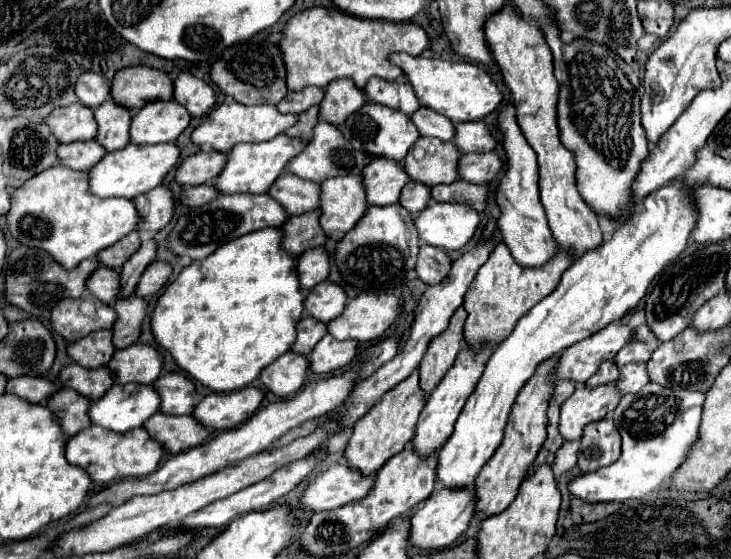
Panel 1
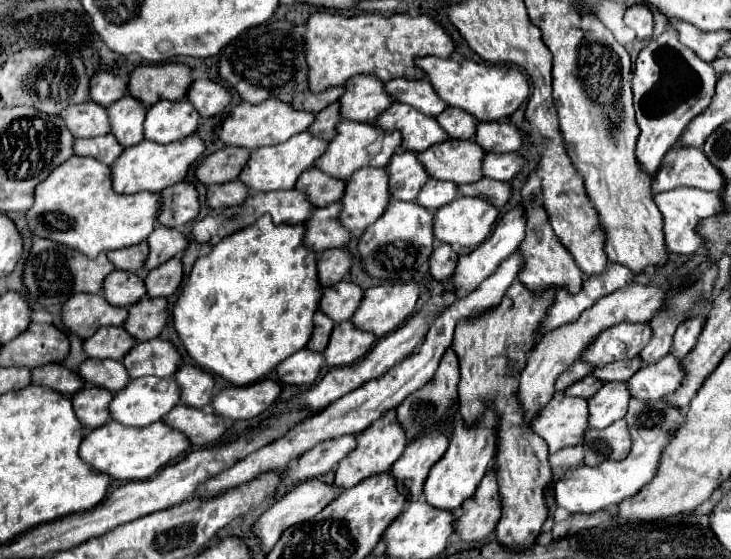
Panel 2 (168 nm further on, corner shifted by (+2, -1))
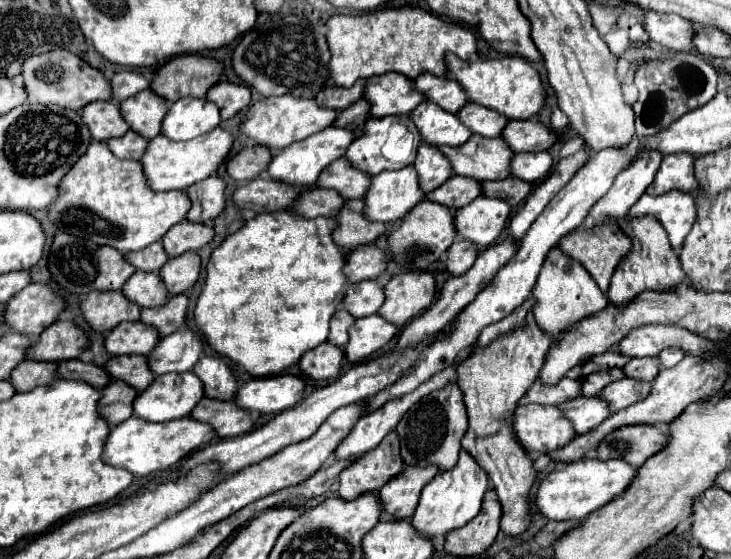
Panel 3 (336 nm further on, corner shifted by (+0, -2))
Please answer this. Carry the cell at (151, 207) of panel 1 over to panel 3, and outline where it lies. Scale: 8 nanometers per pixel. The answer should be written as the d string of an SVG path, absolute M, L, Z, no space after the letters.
M218 176L192 184L186 194L192 202L192 208L186 214L188 222L206 224L224 210L224 180Z

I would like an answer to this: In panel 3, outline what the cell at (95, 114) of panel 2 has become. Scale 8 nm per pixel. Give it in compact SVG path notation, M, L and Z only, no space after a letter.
M92 102L84 106L80 116L90 130L92 140L96 142L116 138L128 132L128 124L124 122L116 102Z

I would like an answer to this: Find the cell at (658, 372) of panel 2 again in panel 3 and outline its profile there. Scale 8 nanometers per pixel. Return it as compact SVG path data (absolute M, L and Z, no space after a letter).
M622 378L620 382L612 382L612 386L604 388L598 396L612 402L612 412L618 412L648 398L650 392L652 392L652 384L634 378Z

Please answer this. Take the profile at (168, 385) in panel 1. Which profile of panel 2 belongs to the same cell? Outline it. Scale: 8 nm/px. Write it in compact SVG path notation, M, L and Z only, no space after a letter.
M182 365L176 373L174 379L178 381L180 389L182 389L182 403L196 407L196 409L204 409L206 405L212 403L214 397L214 385L216 385L216 377L212 373L208 373L202 367L196 365Z

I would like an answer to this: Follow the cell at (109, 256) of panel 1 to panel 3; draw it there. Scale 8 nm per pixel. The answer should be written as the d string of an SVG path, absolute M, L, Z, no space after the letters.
M154 242L152 246L146 246L144 250L138 250L138 252L132 252L132 254L124 254L124 258L126 258L126 262L130 262L136 270L154 272L154 274L156 274L156 272L166 264L166 260L168 260L168 256L166 256L166 252L164 252L164 248L162 248L160 242Z

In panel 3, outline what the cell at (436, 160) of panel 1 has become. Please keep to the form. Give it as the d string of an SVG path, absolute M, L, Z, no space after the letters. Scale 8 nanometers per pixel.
M472 134L462 146L440 146L440 152L450 160L454 174L464 178L500 180L510 176L512 150L502 138L480 138Z

